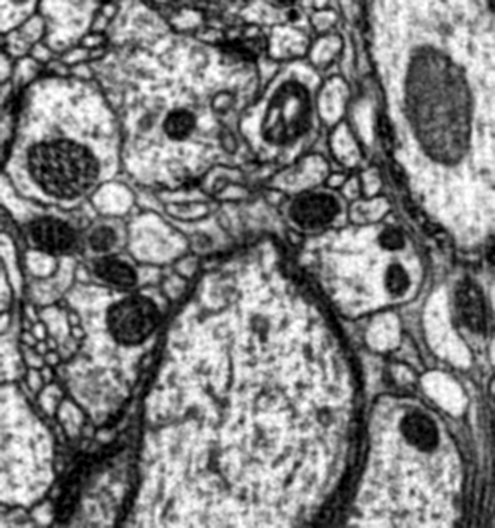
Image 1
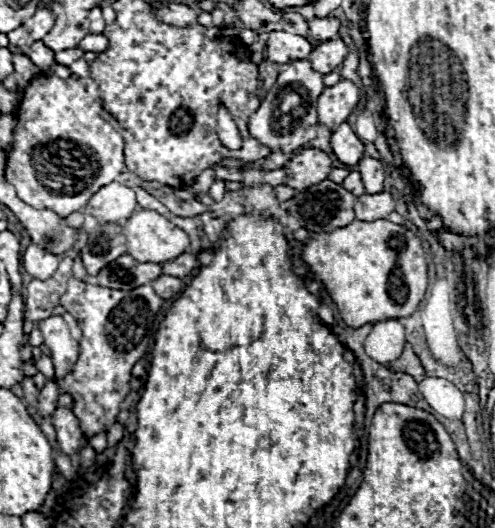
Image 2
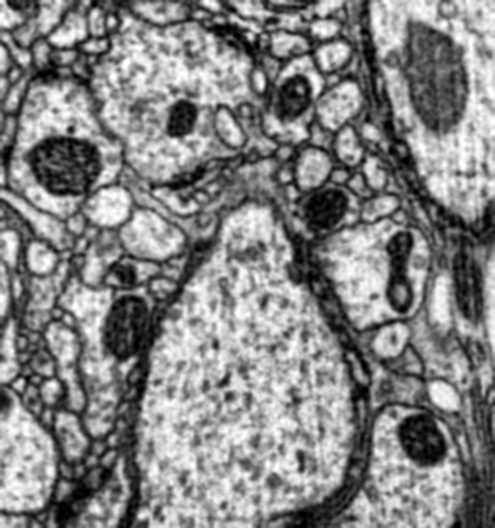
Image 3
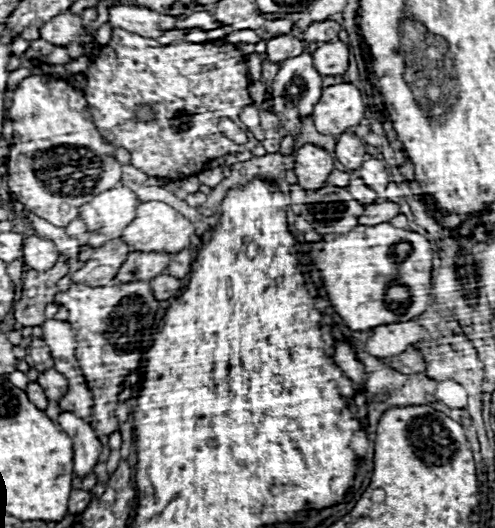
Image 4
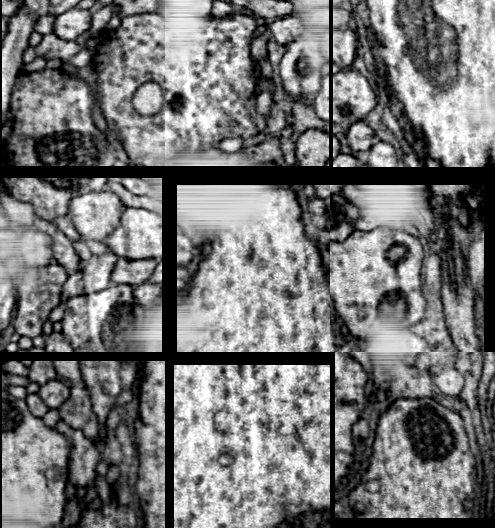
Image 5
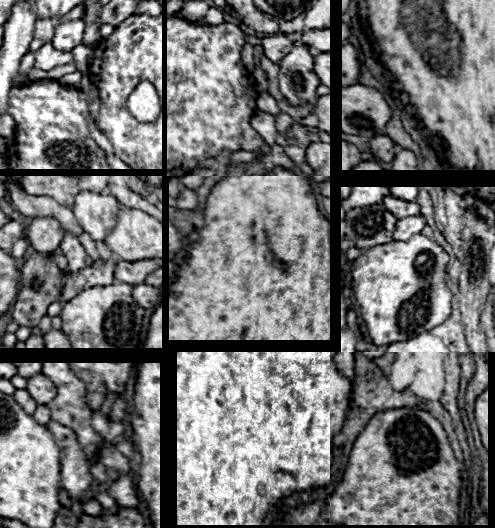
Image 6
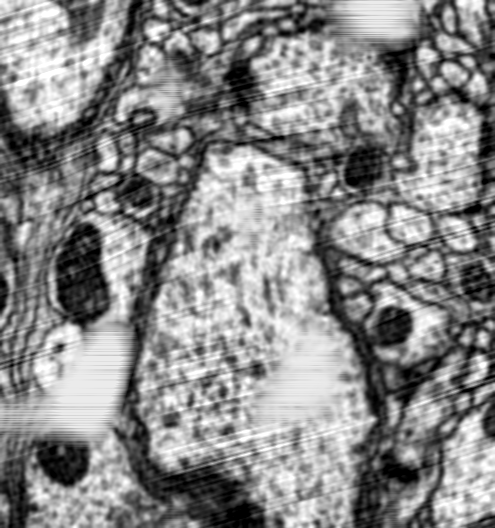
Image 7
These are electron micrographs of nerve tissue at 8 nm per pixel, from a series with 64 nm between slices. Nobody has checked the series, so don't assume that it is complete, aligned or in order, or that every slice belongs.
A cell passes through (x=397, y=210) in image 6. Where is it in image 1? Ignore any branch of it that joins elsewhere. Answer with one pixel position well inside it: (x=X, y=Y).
(x=351, y=189)

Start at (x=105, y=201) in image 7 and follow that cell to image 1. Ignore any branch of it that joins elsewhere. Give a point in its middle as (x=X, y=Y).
(x=362, y=211)

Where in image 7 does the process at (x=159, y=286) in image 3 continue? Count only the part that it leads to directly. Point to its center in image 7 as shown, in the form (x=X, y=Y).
(x=355, y=306)

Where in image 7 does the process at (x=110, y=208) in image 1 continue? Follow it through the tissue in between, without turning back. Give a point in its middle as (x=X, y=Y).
(x=408, y=225)

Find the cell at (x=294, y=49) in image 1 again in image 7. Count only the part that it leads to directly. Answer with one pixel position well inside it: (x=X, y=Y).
(x=207, y=42)

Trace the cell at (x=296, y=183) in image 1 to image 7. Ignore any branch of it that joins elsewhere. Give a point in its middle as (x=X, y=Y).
(x=174, y=141)

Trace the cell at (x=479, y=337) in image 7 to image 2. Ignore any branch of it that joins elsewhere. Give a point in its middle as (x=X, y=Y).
(x=45, y=365)

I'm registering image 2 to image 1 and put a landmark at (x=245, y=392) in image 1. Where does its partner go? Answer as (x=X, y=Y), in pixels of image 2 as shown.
(x=243, y=394)

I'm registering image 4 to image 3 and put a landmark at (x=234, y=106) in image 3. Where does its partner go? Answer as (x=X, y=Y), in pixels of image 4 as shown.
(x=233, y=111)

